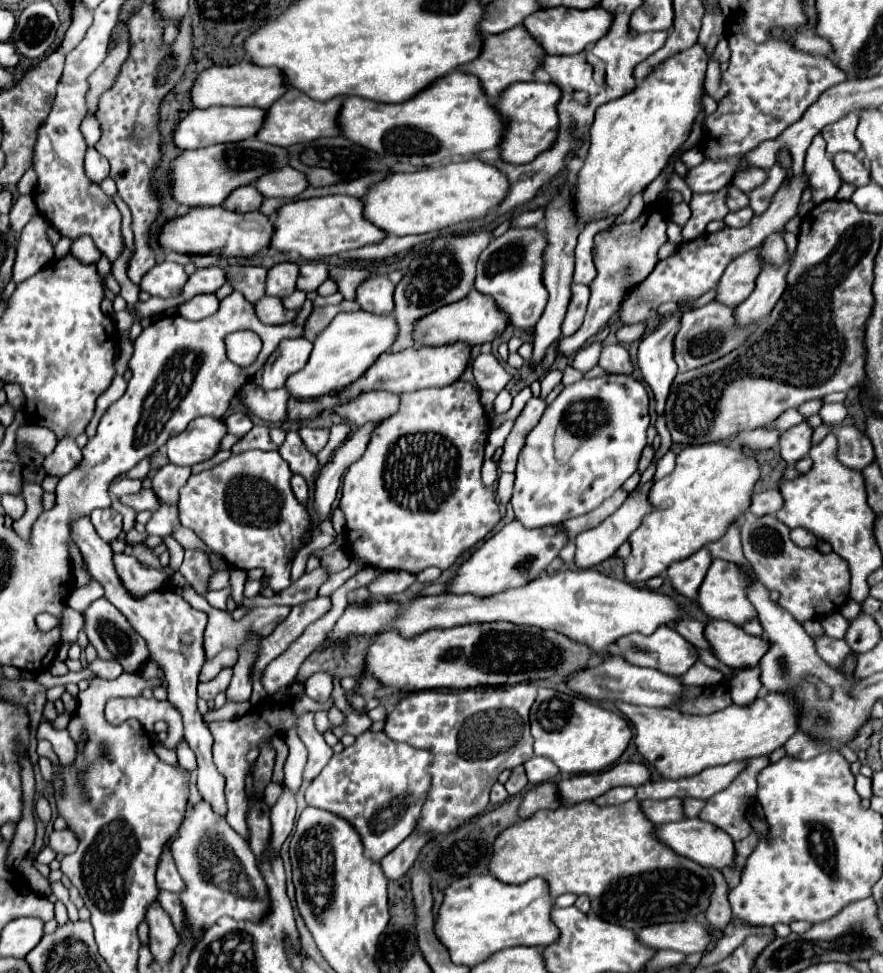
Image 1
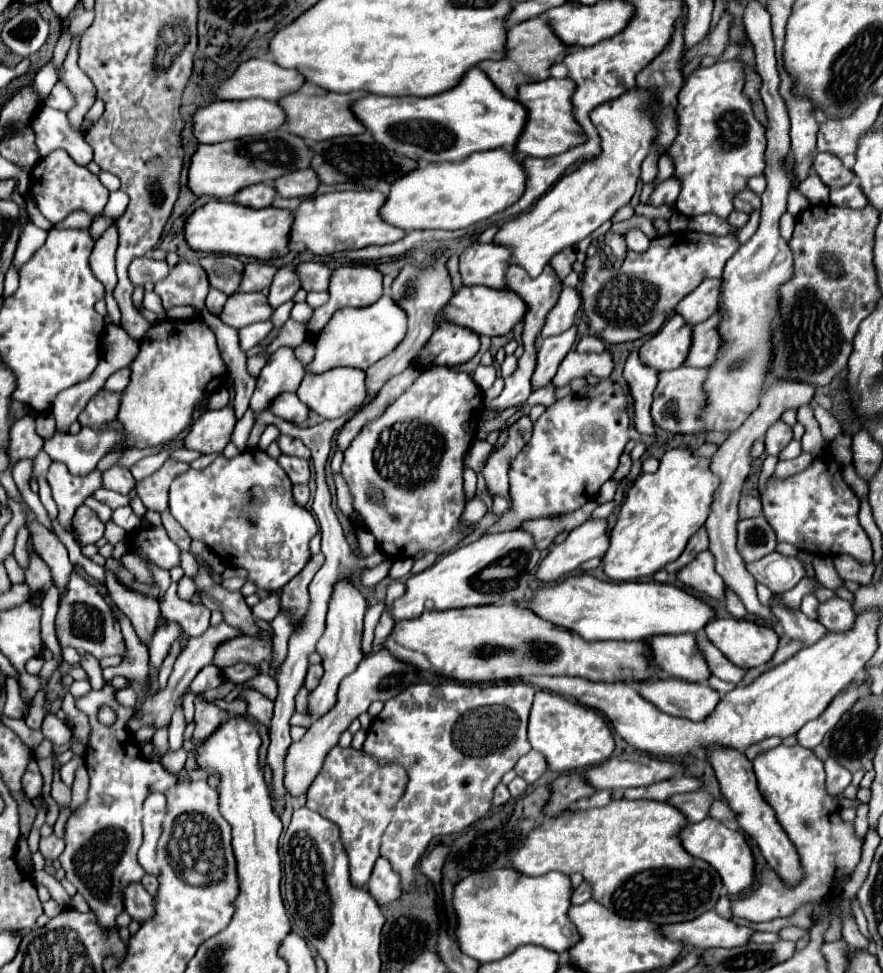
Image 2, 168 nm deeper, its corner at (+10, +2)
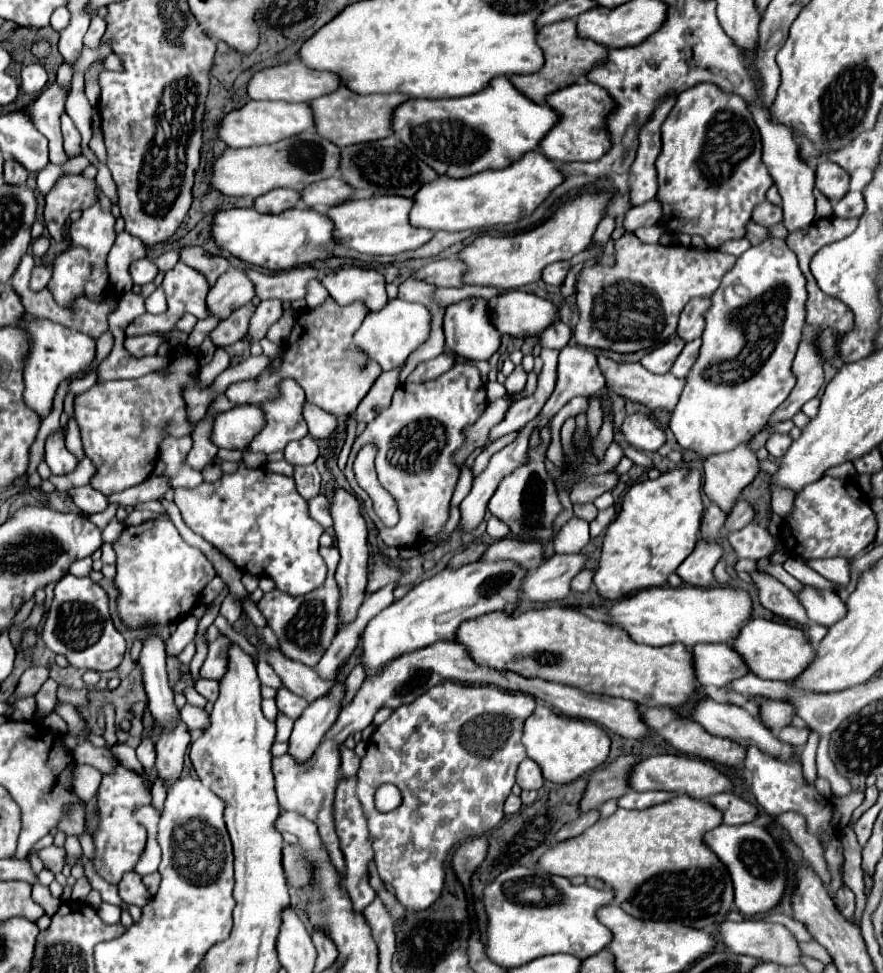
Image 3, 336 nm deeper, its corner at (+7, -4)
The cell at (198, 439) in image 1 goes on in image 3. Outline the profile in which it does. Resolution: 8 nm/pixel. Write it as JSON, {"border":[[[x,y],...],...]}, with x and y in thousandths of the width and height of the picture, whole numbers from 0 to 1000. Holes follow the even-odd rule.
{"border":[[[291,416],[264,418],[246,427],[239,453],[255,461],[275,461],[300,439],[300,424]]]}

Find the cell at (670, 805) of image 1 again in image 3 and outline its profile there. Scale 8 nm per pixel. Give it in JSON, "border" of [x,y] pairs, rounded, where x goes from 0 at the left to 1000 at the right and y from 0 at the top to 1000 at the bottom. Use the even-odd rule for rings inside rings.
{"border":[[[814,815],[801,821],[810,829],[819,834],[819,846],[823,848],[839,848],[839,846],[853,846],[860,842],[860,834],[855,827],[841,823],[837,817],[830,815]]]}

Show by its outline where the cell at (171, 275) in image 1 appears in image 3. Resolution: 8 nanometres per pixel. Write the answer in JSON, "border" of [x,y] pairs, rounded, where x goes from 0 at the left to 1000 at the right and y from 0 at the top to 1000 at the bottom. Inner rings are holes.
{"border":[[[162,264],[162,266],[157,266],[157,268],[151,268],[151,272],[148,272],[148,285],[151,285],[151,291],[164,293],[164,291],[173,289],[176,283],[178,283],[178,279],[180,279],[180,276],[178,276],[166,264]]]}

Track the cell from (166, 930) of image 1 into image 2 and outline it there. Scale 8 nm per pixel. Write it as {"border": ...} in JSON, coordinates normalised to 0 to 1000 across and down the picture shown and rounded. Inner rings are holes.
{"border":[[[149,908],[140,914],[140,934],[159,951],[174,942],[174,924],[159,908]]]}

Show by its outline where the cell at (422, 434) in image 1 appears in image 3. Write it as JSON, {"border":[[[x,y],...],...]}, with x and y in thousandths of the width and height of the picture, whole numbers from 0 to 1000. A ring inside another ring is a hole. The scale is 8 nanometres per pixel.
{"border":[[[518,373],[513,379],[490,392],[454,394],[445,404],[441,420],[436,420],[431,429],[416,435],[413,443],[404,447],[391,480],[393,494],[404,464],[413,455],[425,455],[429,461],[425,472],[427,490],[431,490],[434,503],[445,507],[445,513],[450,515],[452,538],[447,542],[438,542],[425,529],[420,511],[407,501],[400,486],[395,498],[411,513],[413,525],[427,540],[429,552],[436,560],[450,564],[470,562],[502,544],[508,531],[508,515],[520,492],[520,482],[513,478],[511,468],[524,457],[524,441],[538,435],[549,422],[549,418],[552,406],[542,379],[536,373]]]}

